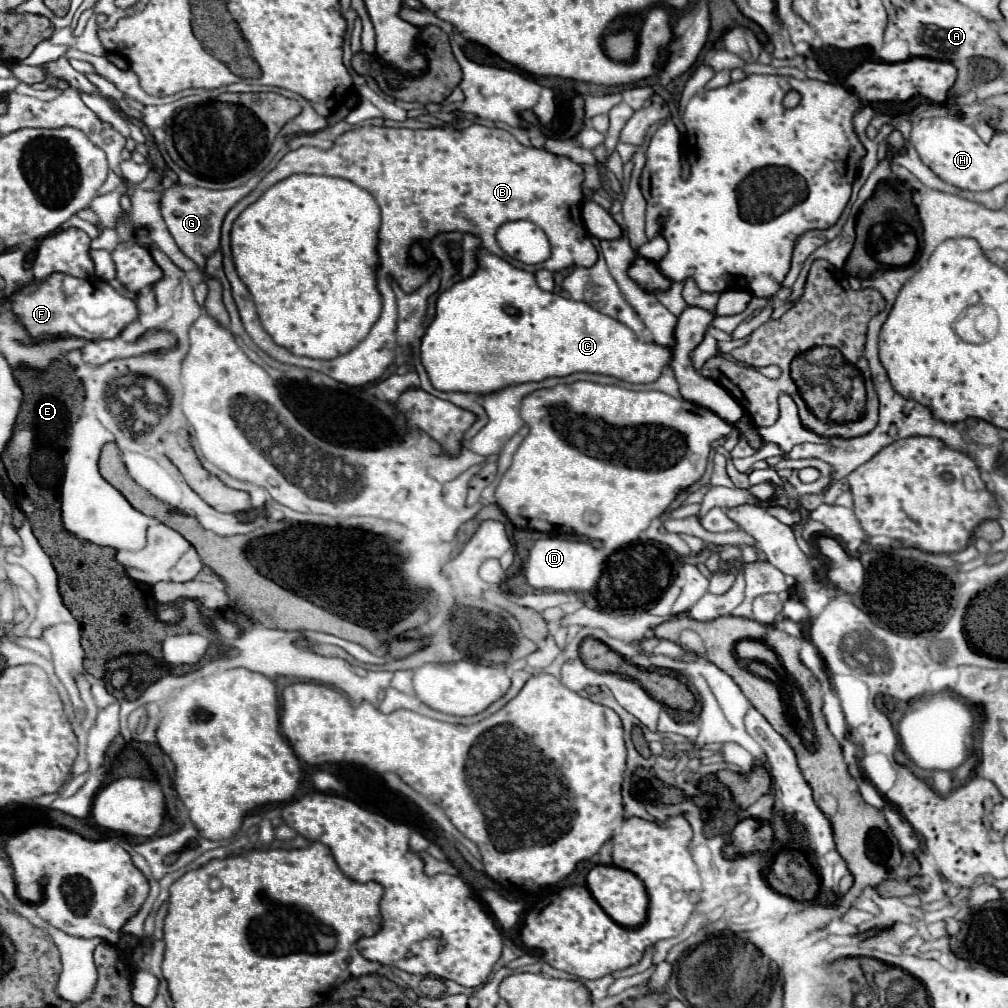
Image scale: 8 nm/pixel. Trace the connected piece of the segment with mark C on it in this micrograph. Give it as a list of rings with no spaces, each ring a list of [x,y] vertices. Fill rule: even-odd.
[[[479,248],[475,258],[477,270],[437,296],[435,318],[421,338],[421,364],[435,390],[489,394],[507,386],[541,382],[551,376],[569,376],[575,372],[607,374],[625,382],[643,384],[655,382],[663,372],[663,366],[669,364],[669,350],[659,348],[659,344],[637,340],[631,328],[611,316],[601,314],[585,302],[541,290],[535,282],[535,274],[515,268],[485,248]],[[507,306],[513,306],[517,314],[507,314]]]

